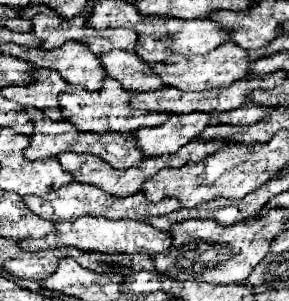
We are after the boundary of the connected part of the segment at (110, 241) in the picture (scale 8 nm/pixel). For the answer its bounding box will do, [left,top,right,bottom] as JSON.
[20,217,172,253]

